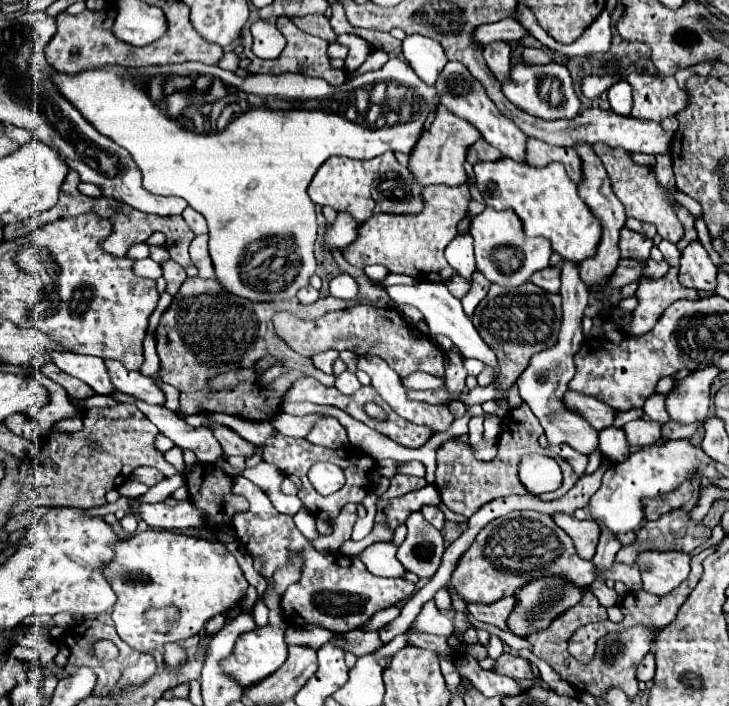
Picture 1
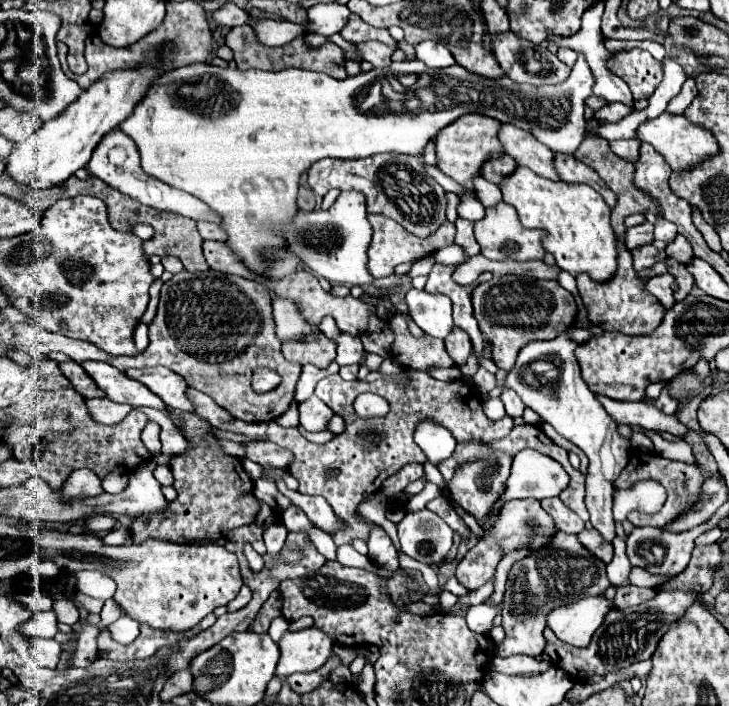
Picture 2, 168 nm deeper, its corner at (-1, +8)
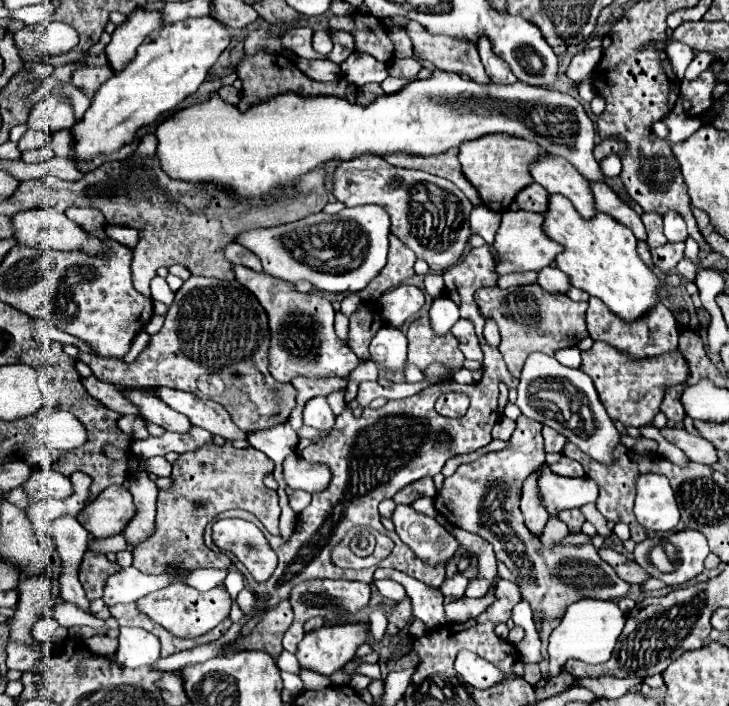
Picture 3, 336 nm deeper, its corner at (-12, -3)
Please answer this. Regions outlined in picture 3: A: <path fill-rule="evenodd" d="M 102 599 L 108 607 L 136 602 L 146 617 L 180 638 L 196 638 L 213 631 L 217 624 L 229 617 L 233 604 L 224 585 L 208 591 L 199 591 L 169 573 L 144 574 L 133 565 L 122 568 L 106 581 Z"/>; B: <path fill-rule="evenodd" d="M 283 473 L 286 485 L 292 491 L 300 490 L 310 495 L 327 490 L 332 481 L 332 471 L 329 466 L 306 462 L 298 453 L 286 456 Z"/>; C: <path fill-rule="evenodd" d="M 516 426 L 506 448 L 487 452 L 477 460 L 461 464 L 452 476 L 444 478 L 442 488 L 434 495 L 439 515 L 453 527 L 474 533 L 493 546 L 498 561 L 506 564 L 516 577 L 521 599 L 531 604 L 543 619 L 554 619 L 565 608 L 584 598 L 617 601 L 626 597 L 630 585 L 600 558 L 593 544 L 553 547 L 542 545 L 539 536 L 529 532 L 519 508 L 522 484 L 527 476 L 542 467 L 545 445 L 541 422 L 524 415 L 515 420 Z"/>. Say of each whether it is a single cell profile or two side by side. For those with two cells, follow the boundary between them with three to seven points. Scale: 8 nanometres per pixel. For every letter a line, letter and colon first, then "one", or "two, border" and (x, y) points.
A: two, border (178, 579), (165, 587), (144, 595), (136, 602)
B: one
C: one

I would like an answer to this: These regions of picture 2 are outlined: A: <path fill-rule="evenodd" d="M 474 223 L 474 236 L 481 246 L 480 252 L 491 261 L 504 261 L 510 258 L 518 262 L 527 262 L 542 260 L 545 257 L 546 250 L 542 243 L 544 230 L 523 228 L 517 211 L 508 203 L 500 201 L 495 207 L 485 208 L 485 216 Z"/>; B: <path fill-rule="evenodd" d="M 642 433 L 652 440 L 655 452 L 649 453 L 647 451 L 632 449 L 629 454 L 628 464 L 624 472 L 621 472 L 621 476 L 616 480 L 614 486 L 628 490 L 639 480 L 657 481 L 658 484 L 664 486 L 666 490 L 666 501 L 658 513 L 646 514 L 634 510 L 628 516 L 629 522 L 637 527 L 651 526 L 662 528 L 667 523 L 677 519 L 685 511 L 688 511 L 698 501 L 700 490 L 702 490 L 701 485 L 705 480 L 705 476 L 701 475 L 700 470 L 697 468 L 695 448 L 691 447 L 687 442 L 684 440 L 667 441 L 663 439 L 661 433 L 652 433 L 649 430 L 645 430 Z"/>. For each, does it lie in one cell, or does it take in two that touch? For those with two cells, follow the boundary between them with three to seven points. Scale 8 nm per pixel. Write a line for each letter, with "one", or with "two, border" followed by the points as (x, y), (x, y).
A: one
B: two, border (655, 452), (666, 458), (696, 465)

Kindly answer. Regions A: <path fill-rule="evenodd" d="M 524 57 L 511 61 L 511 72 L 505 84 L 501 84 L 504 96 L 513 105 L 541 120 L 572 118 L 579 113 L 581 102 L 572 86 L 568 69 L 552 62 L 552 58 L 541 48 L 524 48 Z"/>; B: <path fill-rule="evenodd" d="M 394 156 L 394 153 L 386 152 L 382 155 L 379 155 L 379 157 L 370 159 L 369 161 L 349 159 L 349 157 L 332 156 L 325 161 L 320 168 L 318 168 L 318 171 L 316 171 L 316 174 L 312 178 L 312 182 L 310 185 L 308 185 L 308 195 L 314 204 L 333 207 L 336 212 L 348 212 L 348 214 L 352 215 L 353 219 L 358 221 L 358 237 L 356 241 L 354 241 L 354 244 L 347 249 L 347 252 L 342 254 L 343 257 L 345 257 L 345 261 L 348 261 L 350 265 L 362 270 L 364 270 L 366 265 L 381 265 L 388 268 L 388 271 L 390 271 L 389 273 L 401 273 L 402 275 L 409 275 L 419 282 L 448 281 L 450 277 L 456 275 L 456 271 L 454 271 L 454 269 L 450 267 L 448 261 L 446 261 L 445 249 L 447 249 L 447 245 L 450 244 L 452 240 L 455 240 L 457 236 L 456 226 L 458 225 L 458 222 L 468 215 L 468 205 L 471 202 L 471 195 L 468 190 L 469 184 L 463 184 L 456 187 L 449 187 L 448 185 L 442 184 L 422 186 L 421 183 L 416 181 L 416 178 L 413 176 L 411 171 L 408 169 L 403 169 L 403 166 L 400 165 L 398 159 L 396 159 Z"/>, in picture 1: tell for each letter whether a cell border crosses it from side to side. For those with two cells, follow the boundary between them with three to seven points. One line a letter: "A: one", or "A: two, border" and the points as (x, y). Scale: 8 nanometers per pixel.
A: two, border (523, 57), (530, 63), (551, 61)
B: two, border (424, 186), (424, 208), (415, 215), (380, 212), (372, 214), (359, 224)

